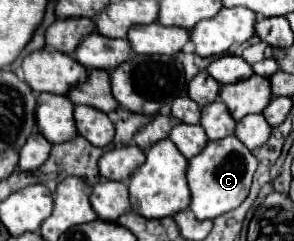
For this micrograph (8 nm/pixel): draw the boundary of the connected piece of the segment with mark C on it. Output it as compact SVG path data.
M234 135L224 137L220 141L208 141L202 153L190 159L188 167L188 185L192 191L190 209L198 219L214 219L236 209L250 193L250 183L254 171L258 167L258 159L252 151Z

